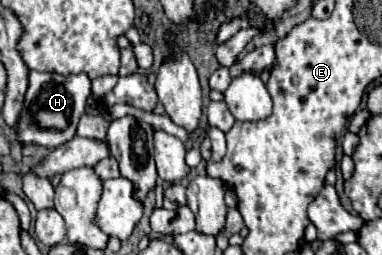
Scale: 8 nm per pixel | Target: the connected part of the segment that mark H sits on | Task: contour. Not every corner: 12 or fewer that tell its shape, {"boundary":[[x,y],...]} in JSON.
{"boundary":[[30,72],[18,142],[76,136],[88,76]]}

